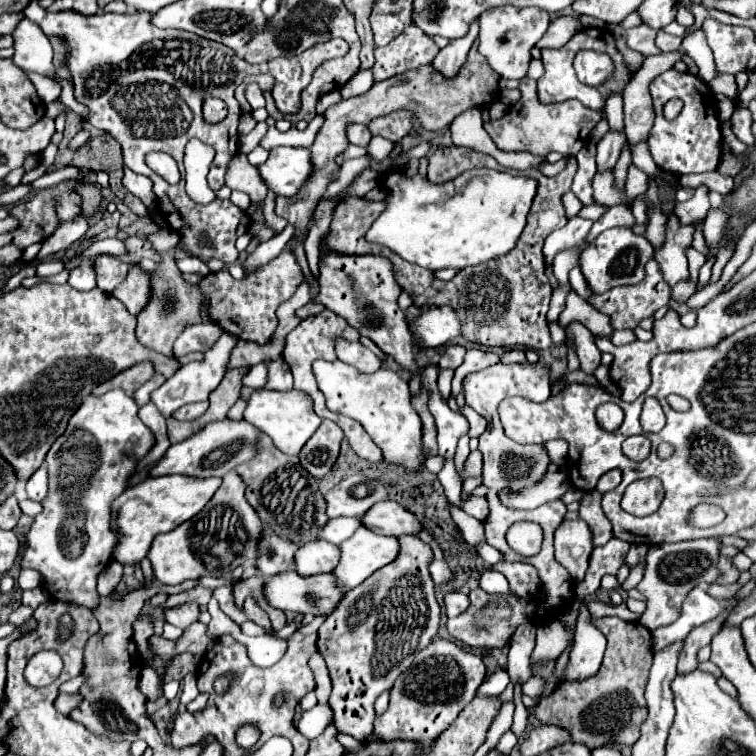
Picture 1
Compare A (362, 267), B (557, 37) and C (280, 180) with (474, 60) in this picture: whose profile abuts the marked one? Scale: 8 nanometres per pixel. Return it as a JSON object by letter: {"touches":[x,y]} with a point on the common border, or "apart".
{"A":{"touches":[318,294]},"B":"apart","C":{"touches":[304,182]}}

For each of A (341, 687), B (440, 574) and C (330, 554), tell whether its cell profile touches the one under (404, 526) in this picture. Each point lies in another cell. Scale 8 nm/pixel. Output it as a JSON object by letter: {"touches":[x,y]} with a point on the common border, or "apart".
{"A":{"touches":[407,534]},"B":"apart","C":"apart"}

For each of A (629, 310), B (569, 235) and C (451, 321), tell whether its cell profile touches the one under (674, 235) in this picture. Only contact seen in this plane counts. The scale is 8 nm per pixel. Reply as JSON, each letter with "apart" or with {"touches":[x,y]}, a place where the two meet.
{"A":{"touches":[661,272]},"B":"apart","C":"apart"}

